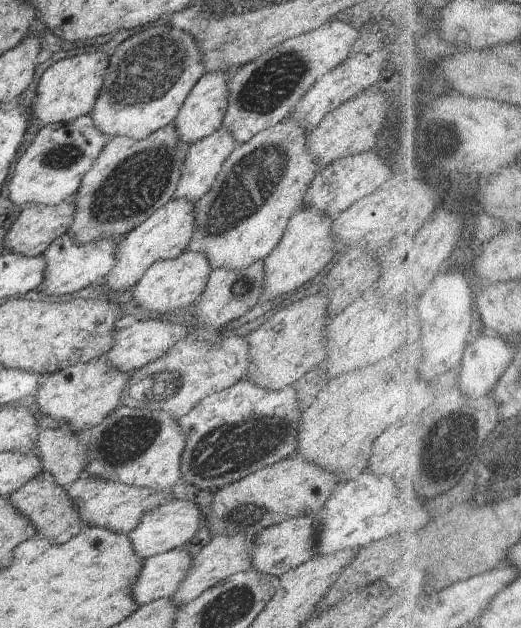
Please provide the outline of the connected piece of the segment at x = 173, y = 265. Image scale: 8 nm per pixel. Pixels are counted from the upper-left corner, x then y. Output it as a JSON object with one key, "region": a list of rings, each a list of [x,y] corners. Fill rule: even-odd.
{"region":[[[185,250],[176,258],[162,258],[157,260],[142,275],[127,296],[132,302],[138,302],[138,306],[154,314],[164,314],[169,317],[171,313],[185,310],[192,302],[198,301],[206,290],[206,284],[213,271],[210,262],[206,260],[206,254]]]}

